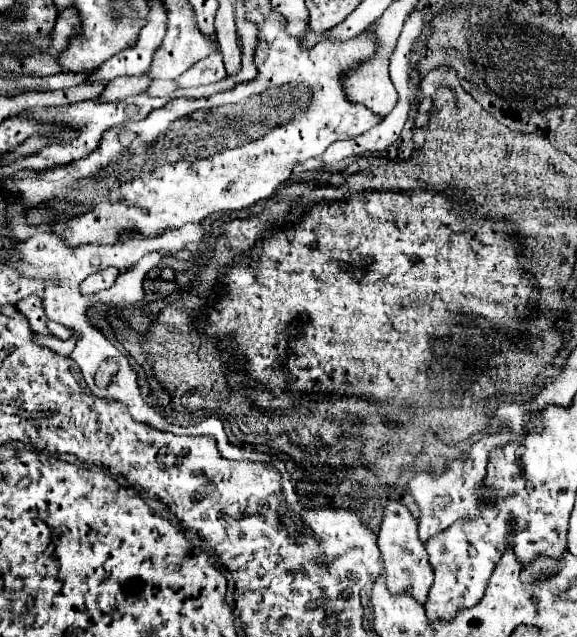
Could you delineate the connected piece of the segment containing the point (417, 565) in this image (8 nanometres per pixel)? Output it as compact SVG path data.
M391 501L387 505L387 509L383 513L381 527L379 527L377 543L379 543L379 549L381 549L381 559L383 559L383 569L385 569L385 579L387 579L389 593L393 593L393 595L409 593L411 597L415 597L415 601L425 605L429 587L433 583L433 569L429 565L427 551L425 551L423 543L419 541L417 521L409 513L409 509L405 505L401 505L399 501Z

